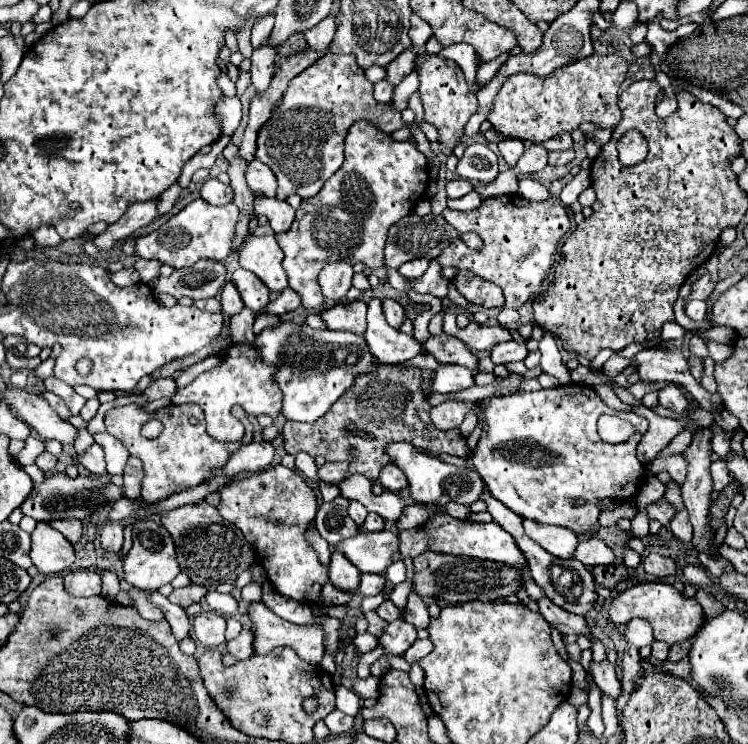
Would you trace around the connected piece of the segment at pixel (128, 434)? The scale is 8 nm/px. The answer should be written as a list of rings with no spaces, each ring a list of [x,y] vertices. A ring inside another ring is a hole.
[[[131,404],[131,406],[123,406],[123,408],[111,408],[105,416],[105,426],[107,426],[107,434],[111,434],[113,438],[117,438],[131,456],[141,458],[143,462],[143,470],[145,470],[145,478],[143,478],[143,492],[141,498],[147,502],[159,502],[169,498],[175,492],[193,488],[197,484],[201,484],[203,480],[207,480],[211,476],[211,470],[221,468],[227,462],[227,456],[231,456],[231,452],[235,452],[241,444],[251,442],[251,422],[247,418],[247,414],[243,412],[243,408],[233,406],[231,414],[245,426],[245,434],[241,438],[241,442],[215,442],[213,438],[207,436],[205,430],[205,418],[203,418],[203,410],[197,404],[183,404],[183,406],[167,406],[155,414],[145,414],[139,406]],[[157,418],[163,424],[163,432],[149,440],[141,436],[141,426],[151,420]],[[197,418],[199,424],[191,424],[189,420]]]

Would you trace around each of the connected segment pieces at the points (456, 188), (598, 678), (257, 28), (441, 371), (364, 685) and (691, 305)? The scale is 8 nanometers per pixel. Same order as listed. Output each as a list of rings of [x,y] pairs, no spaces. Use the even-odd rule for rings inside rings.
[[[453,178],[447,182],[445,186],[445,192],[447,192],[447,198],[461,198],[465,194],[469,194],[473,190],[473,184],[471,182],[465,182],[461,178]]]
[[[603,660],[603,662],[591,662],[589,666],[589,674],[593,676],[595,684],[601,688],[601,692],[617,698],[619,692],[621,692],[621,684],[619,684],[619,678],[613,670],[613,666],[609,664],[609,660]]]
[[[269,14],[269,16],[263,16],[261,20],[257,20],[253,24],[253,34],[251,34],[253,48],[257,48],[257,46],[261,46],[261,44],[267,42],[267,38],[271,34],[271,28],[273,28],[273,20],[275,20],[273,14]]]
[[[441,364],[431,374],[431,392],[451,394],[451,392],[471,388],[473,384],[475,384],[473,372],[465,366],[459,366],[459,364]]]
[[[369,676],[369,678],[353,678],[353,690],[363,698],[363,700],[377,700],[379,696],[379,678]]]
[[[689,300],[685,304],[685,314],[697,322],[701,322],[705,318],[705,310],[707,310],[707,304],[703,300]]]

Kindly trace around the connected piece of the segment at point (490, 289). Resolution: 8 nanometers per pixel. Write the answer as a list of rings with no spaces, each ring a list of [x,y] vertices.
[[[461,270],[455,276],[455,286],[467,300],[479,300],[479,306],[483,308],[499,308],[503,304],[503,292],[497,284],[481,280],[467,270]]]

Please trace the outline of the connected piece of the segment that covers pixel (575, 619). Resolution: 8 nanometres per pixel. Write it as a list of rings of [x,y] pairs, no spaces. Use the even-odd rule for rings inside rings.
[[[543,598],[537,602],[539,604],[539,612],[543,614],[543,618],[561,632],[563,638],[567,638],[569,634],[589,634],[589,628],[585,624],[585,618],[579,614],[569,614],[567,610],[555,606],[549,598]]]

